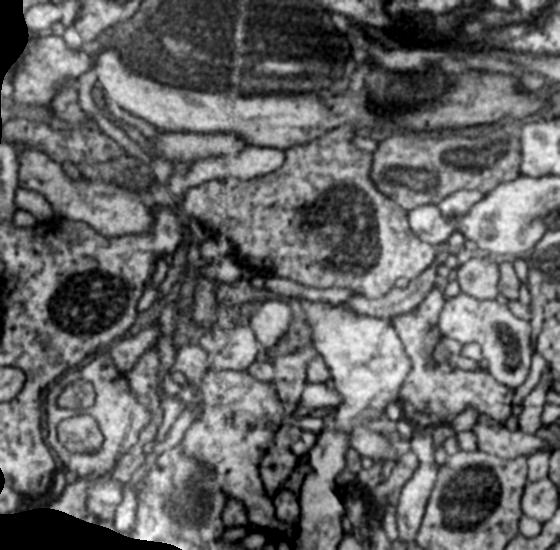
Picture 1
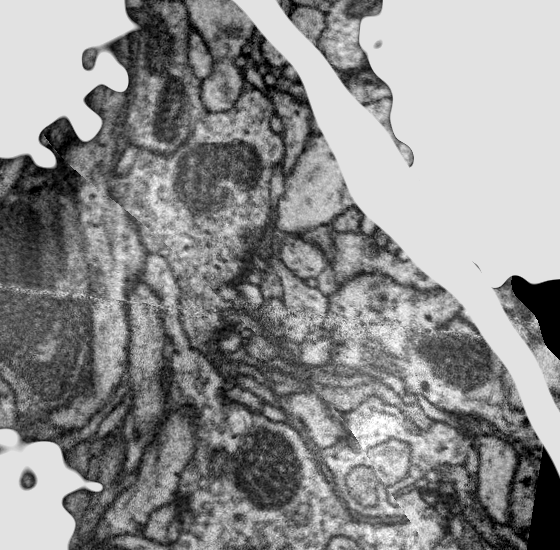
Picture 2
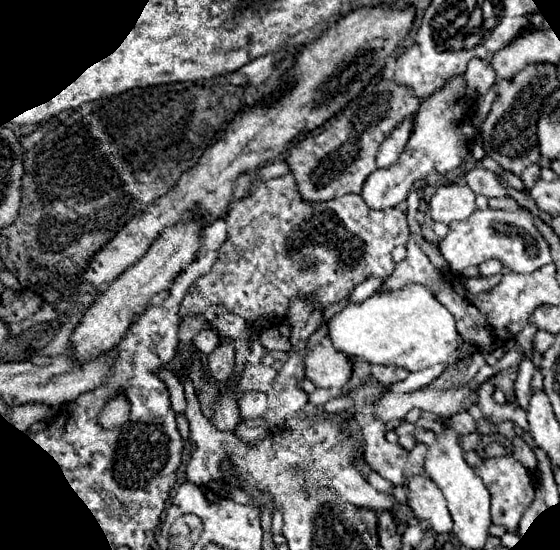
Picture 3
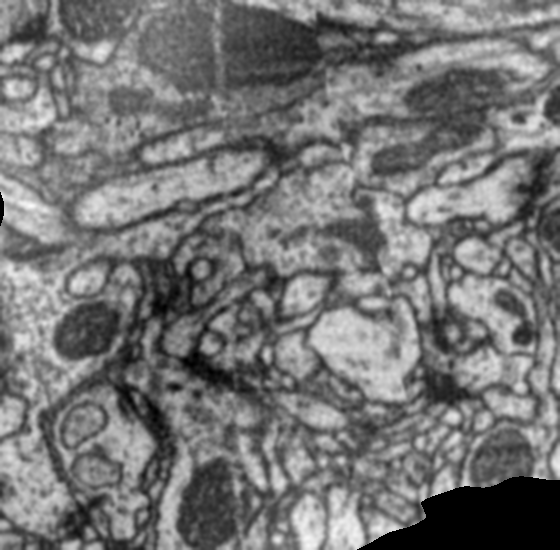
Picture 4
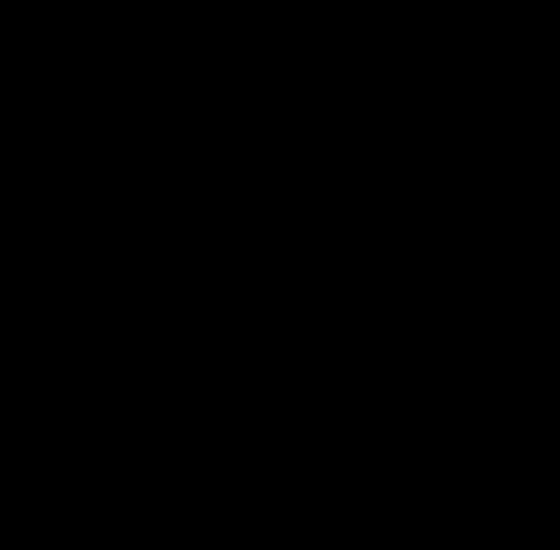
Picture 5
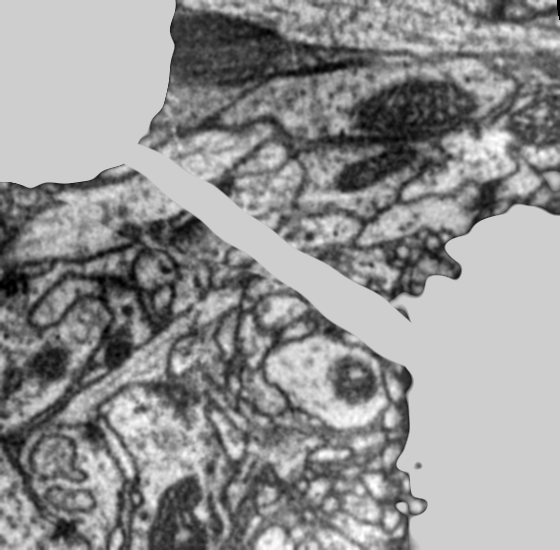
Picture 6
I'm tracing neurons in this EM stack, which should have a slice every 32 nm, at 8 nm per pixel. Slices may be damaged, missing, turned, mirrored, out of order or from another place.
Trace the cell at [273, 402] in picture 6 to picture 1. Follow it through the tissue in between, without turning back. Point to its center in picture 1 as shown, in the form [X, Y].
[272, 320]

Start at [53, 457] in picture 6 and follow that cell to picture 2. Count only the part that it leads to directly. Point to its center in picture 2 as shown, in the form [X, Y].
[362, 482]

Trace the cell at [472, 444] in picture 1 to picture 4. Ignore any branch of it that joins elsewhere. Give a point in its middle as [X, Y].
[485, 420]

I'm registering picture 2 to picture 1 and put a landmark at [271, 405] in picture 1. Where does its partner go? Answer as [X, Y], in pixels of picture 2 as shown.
[360, 277]

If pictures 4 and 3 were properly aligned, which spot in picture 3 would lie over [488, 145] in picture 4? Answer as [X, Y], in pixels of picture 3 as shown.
[403, 106]

